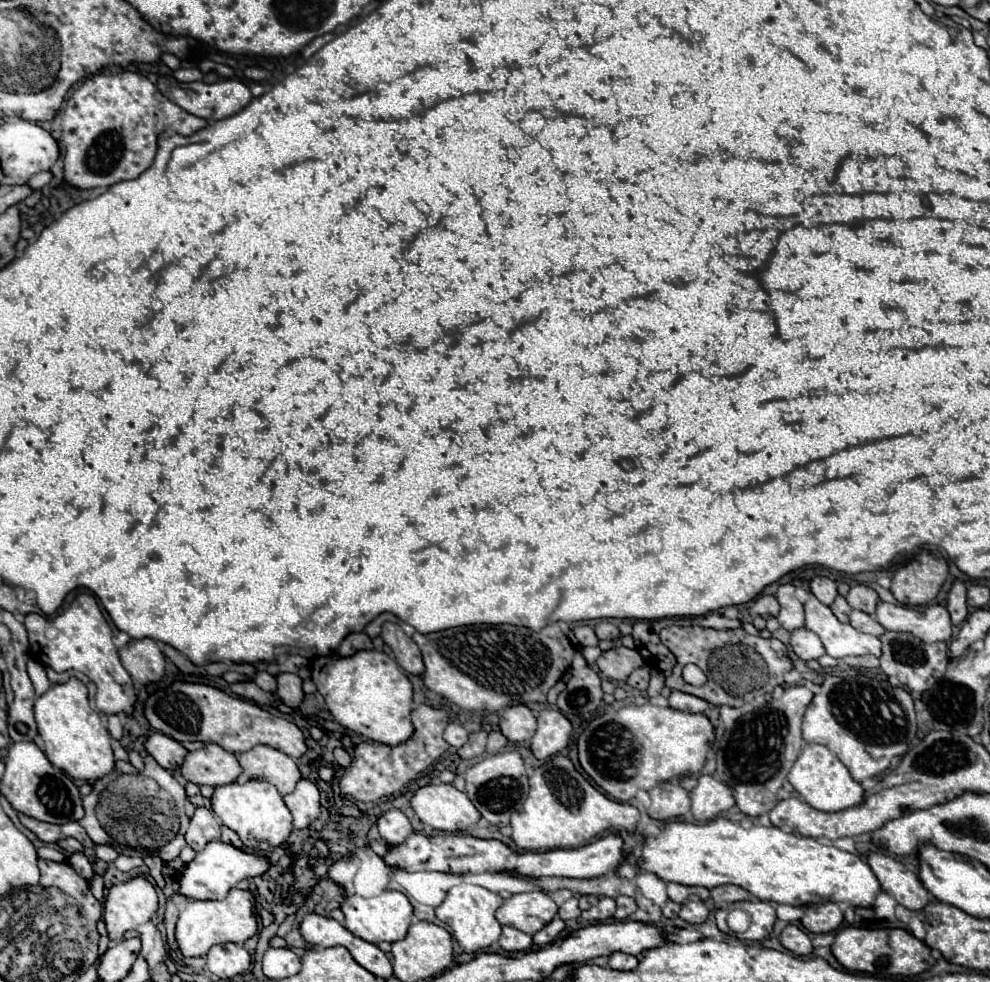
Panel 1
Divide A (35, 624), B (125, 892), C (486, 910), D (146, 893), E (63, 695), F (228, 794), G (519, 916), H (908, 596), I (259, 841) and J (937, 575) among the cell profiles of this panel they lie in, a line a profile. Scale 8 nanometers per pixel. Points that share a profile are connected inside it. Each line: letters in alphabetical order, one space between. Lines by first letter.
A
B D
C
E
F I
G
H J

